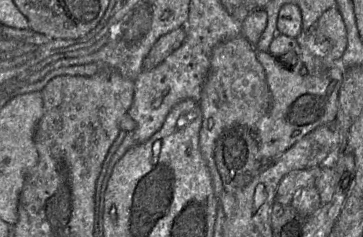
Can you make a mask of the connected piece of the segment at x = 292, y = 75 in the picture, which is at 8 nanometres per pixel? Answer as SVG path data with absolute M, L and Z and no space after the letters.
M297 39L297 42L298 62L292 68L282 66L268 51L256 51L271 92L270 109L260 121L255 135L260 156L265 162L278 157L314 129L336 119L338 95L344 70L341 67L341 60L340 64L327 67L329 70L318 70L319 75L309 75L305 73L305 68L301 67L302 44L300 39Z

